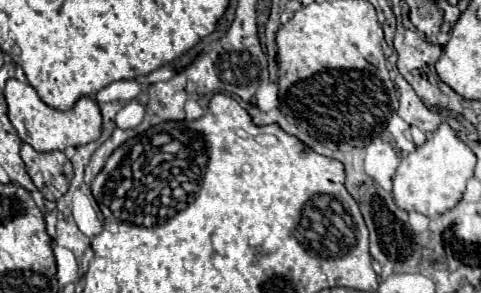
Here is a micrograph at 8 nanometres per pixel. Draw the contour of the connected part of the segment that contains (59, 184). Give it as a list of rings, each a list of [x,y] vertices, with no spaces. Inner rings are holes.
[[[24,143],[20,157],[26,165],[26,173],[48,201],[56,201],[68,191],[72,179],[72,163],[62,151],[38,153]]]

